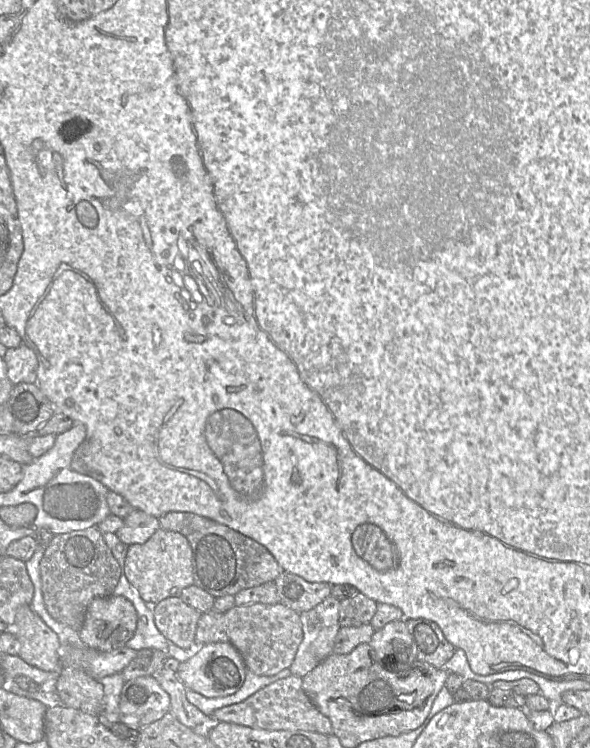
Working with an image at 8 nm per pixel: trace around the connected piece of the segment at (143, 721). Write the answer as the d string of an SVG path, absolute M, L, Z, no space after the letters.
M156 676L126 681L120 693L119 722L141 730L170 712L170 697Z

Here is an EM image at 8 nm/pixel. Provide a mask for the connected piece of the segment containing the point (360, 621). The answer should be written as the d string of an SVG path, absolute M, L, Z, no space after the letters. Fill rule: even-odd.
M363 593L340 602L339 623L341 627L360 626L370 623L377 611L377 602Z

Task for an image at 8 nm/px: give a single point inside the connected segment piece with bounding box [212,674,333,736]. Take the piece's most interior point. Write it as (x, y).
(282, 705)

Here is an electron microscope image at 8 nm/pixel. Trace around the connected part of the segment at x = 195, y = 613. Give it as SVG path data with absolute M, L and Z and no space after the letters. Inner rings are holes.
M179 596L168 597L153 607L157 629L174 645L194 650L196 629L201 612L186 604Z

